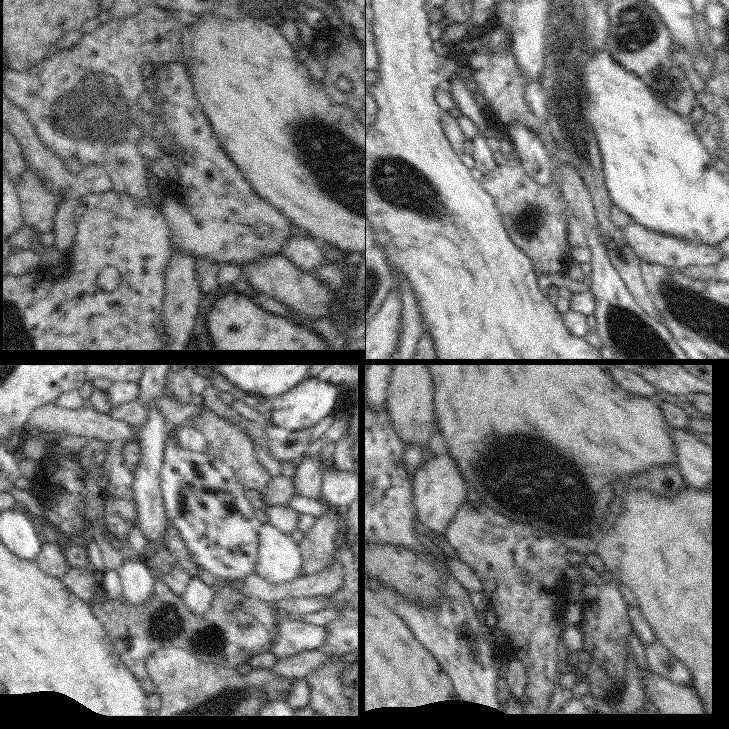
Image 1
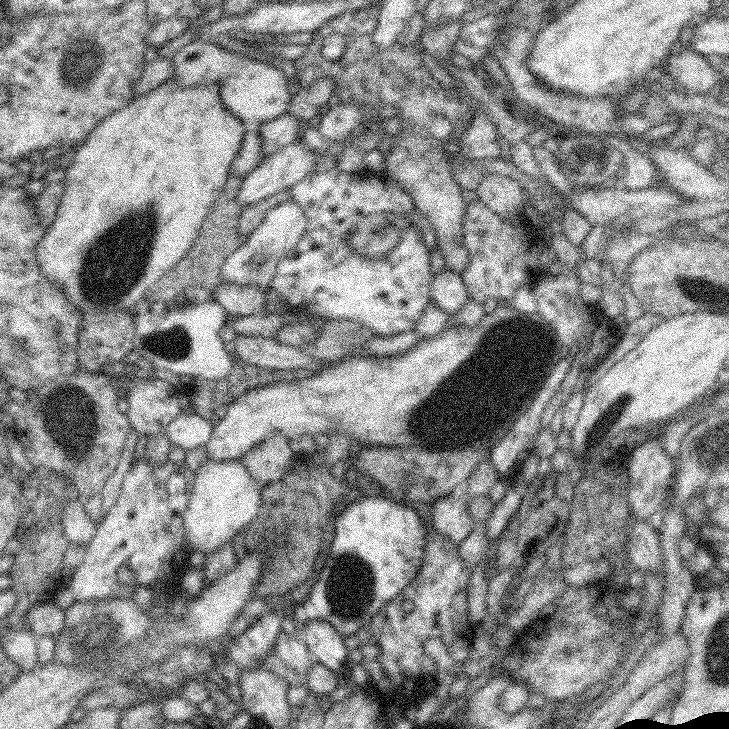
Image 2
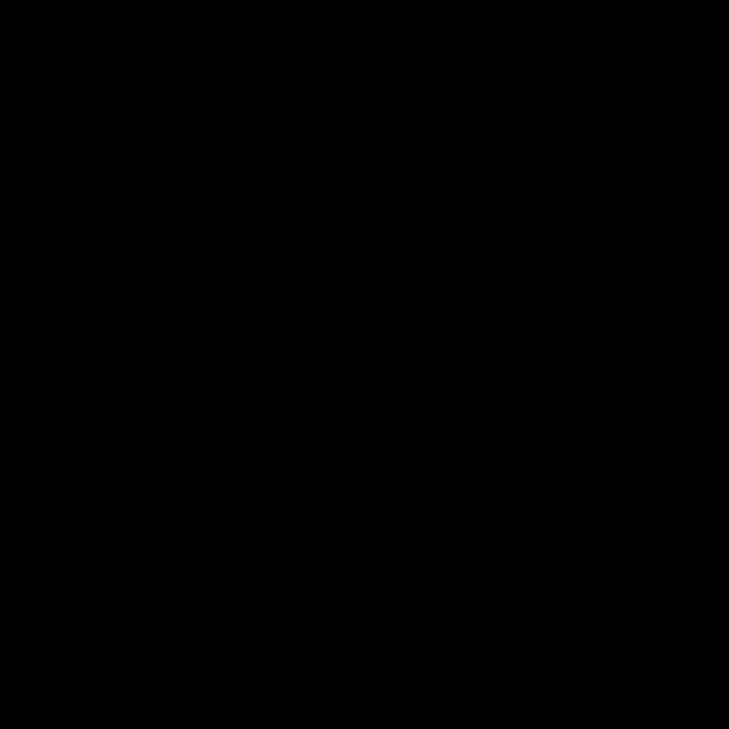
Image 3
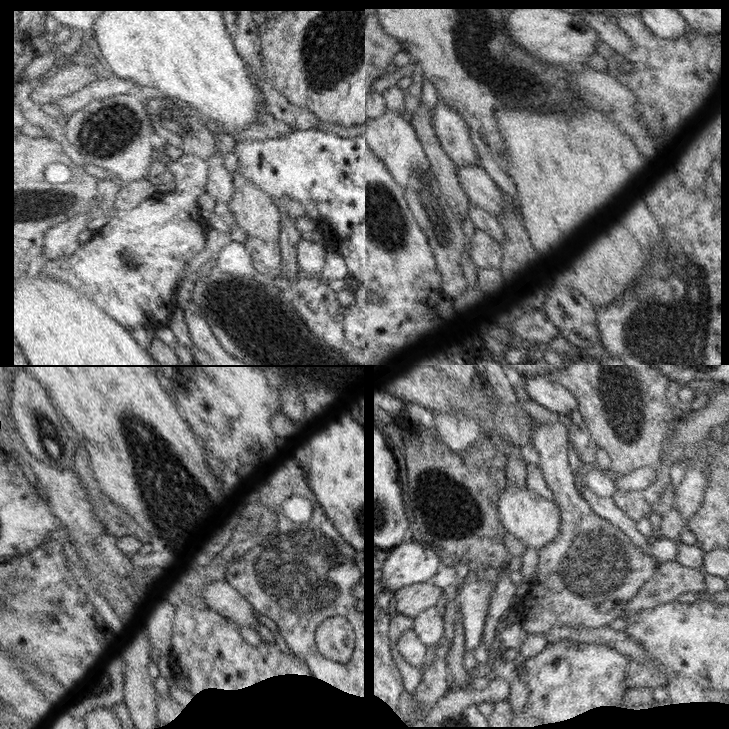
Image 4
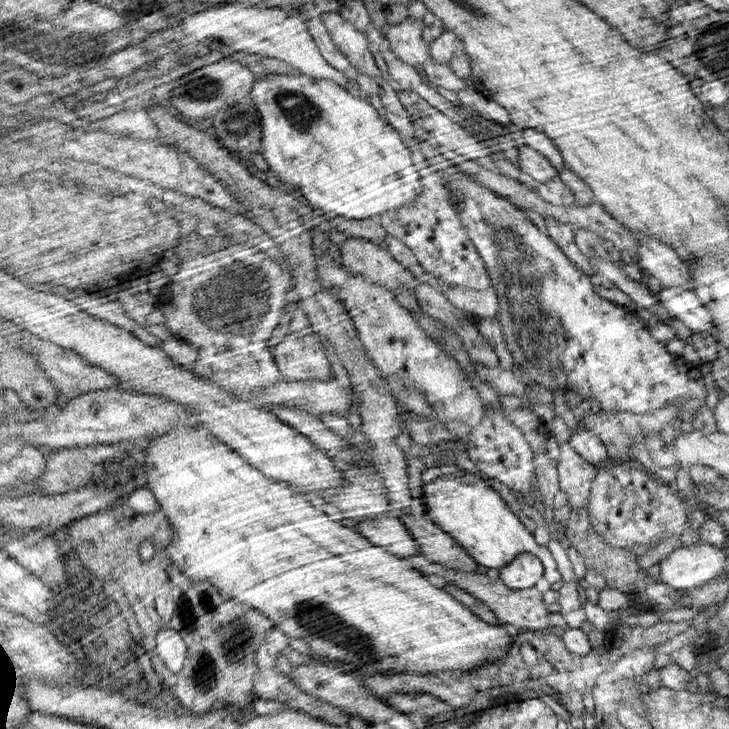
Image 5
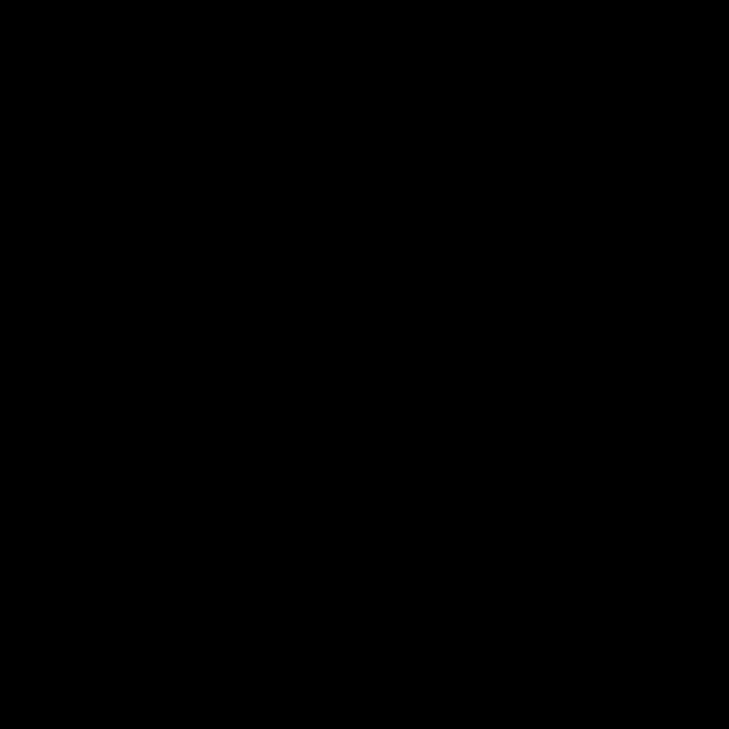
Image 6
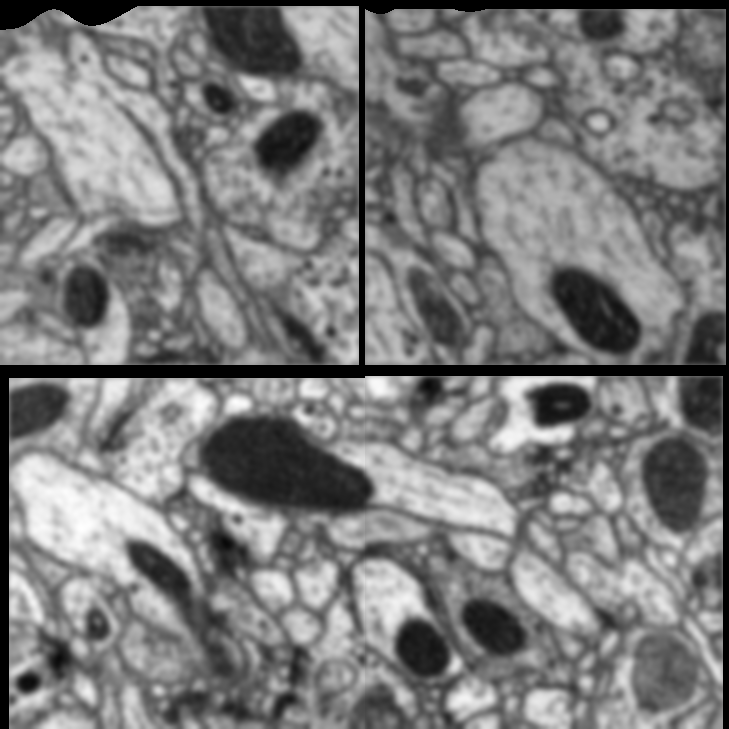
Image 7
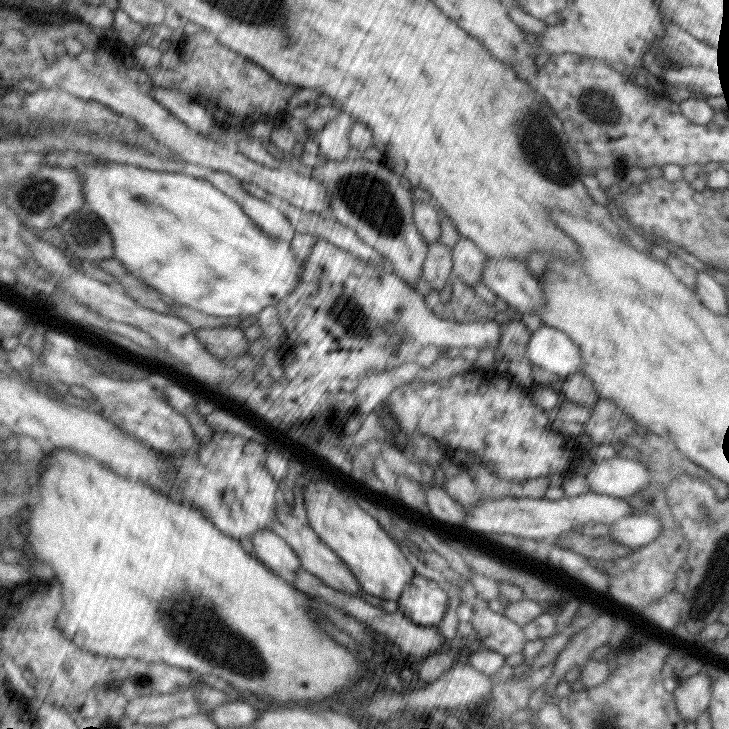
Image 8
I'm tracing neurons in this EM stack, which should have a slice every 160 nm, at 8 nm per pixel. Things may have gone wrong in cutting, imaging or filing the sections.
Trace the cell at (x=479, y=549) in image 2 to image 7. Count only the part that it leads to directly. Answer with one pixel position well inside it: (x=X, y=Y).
(x=303, y=628)

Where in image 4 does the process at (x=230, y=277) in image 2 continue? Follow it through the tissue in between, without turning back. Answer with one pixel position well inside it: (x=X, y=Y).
(x=390, y=138)

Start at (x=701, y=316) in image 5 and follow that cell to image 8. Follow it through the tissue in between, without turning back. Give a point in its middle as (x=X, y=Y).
(x=553, y=351)

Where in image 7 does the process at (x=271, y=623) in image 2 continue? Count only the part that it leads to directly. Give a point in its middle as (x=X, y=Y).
(x=549, y=708)

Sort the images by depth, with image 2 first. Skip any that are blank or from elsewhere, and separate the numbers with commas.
2, 7, 4, 1, 8, 5

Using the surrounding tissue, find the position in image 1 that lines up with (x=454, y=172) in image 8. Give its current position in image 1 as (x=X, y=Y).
(x=601, y=412)

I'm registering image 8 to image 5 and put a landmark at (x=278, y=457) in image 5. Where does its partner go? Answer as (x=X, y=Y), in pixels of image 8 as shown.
(x=179, y=493)

